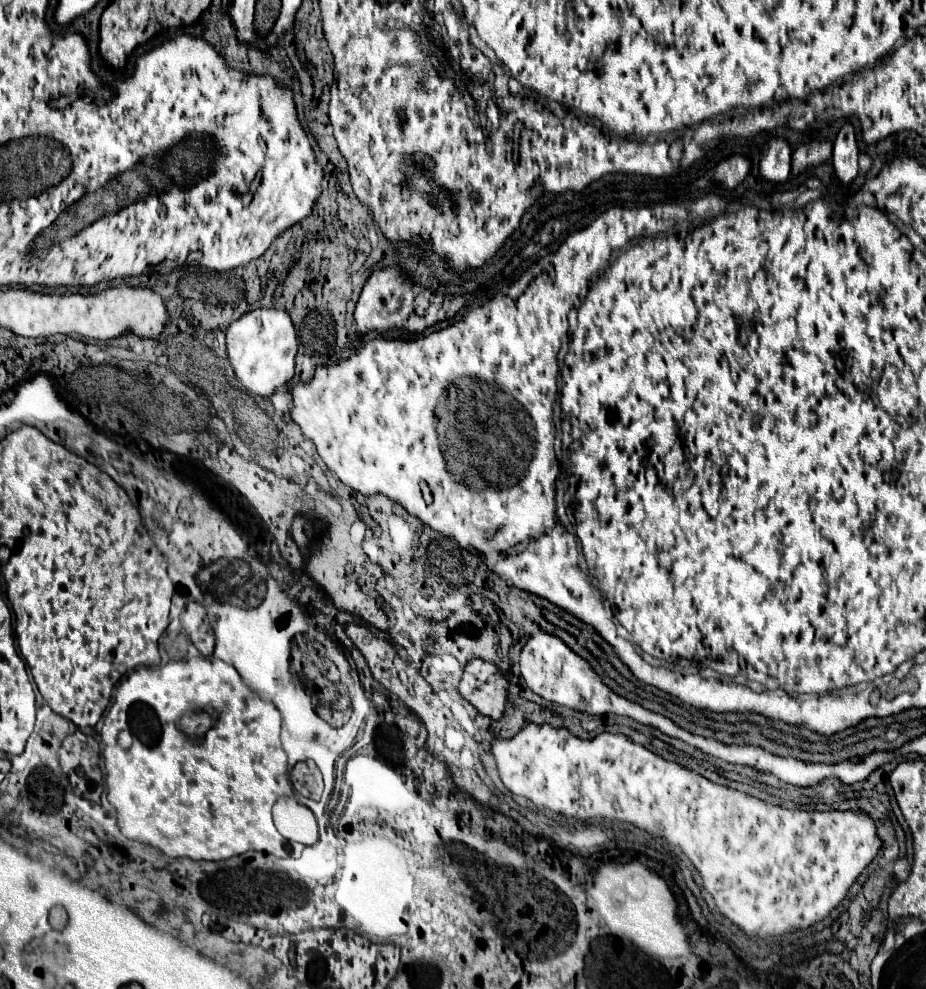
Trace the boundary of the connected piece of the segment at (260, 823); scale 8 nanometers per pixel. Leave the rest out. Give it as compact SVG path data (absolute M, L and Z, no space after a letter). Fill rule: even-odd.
M189 658L189 660L179 660L179 662L167 662L165 666L139 666L135 670L131 670L127 676L123 676L119 680L119 684L113 690L113 700L111 706L107 708L107 712L103 714L103 728L99 732L101 744L103 744L103 762L105 762L105 782L107 782L107 798L113 804L115 812L117 812L117 826L121 830L121 834L125 838L143 842L143 844L151 844L157 850L161 850L163 854L171 856L171 858L191 858L191 860L225 860L237 854L243 854L247 850L263 850L263 852L273 852L273 856L279 858L289 858L295 854L297 844L289 842L287 838L283 838L279 834L279 830L273 824L273 804L281 798L281 796L295 796L289 774L287 774L287 758L285 752L281 748L281 740L279 740L279 730L281 730L281 716L279 712L273 708L273 704L265 702L263 698L259 698L257 694L253 694L253 690L249 690L237 670L217 658ZM201 708L211 708L213 712L217 712L217 722L203 734L201 740L189 740L185 738L185 734L177 728L177 720L183 718L183 714L187 712L199 712ZM117 728L129 728L133 734L133 746L131 750L121 750L115 742L117 738Z

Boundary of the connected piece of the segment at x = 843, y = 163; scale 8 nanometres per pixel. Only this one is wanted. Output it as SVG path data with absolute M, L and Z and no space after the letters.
M845 124L833 144L833 168L837 178L843 184L851 184L857 176L857 140L855 140L855 130L851 124Z

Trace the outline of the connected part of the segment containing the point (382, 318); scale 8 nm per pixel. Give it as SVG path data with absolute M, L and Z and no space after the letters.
M387 268L381 272L373 272L371 278L367 280L361 298L357 302L355 308L355 326L357 326L357 334L363 336L369 330L375 328L389 328L391 326L407 326L407 332L423 332L425 328L453 318L455 314L459 314L459 310L465 306L467 296L455 296L455 298L447 298L443 294L431 294L429 290L421 288L421 286L411 286L407 280L401 278L397 268Z

